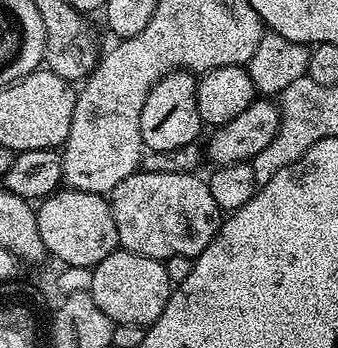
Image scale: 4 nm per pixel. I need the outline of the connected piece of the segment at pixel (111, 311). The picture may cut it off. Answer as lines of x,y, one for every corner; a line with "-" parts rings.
122,248
114,250
105,260
101,260
90,271
89,292
111,321
116,324
137,324
144,328
152,326
165,312
165,304
171,298
173,289
169,272
165,272
163,262
158,258
141,256

